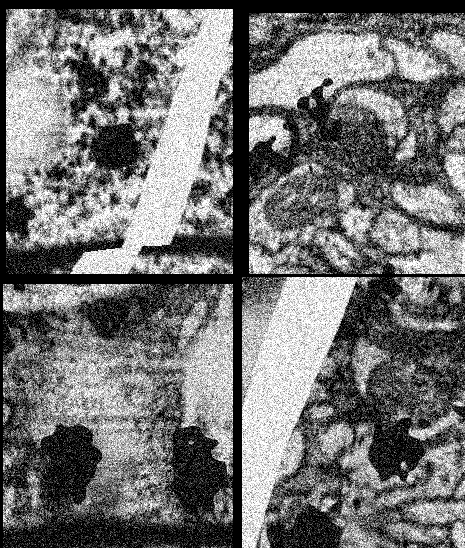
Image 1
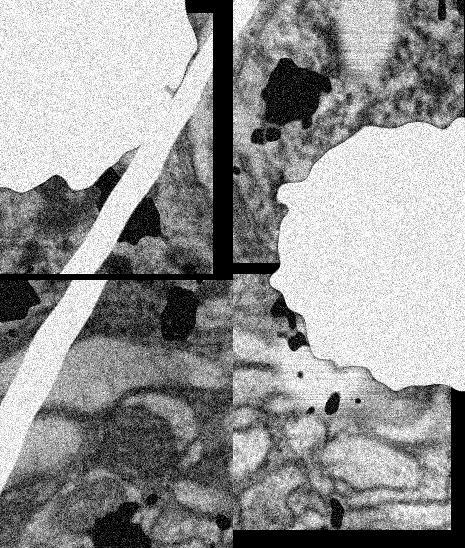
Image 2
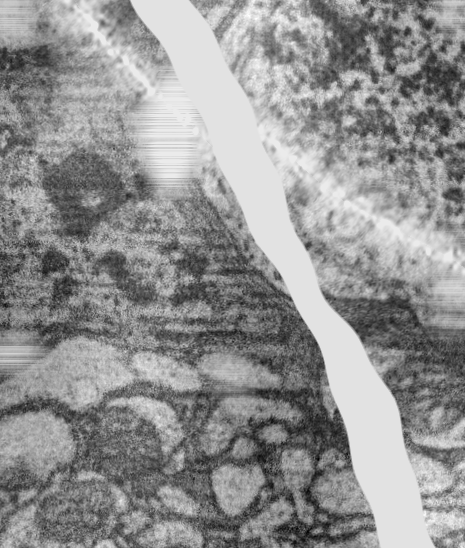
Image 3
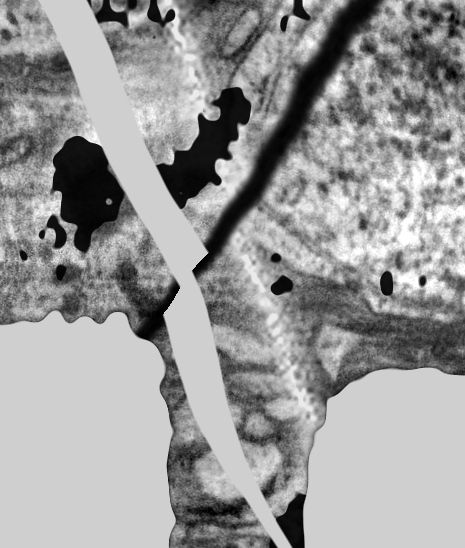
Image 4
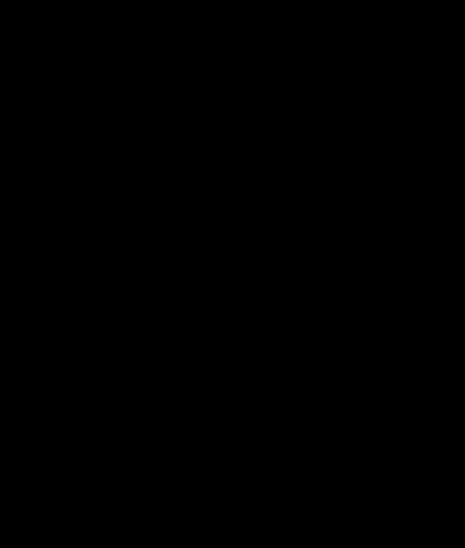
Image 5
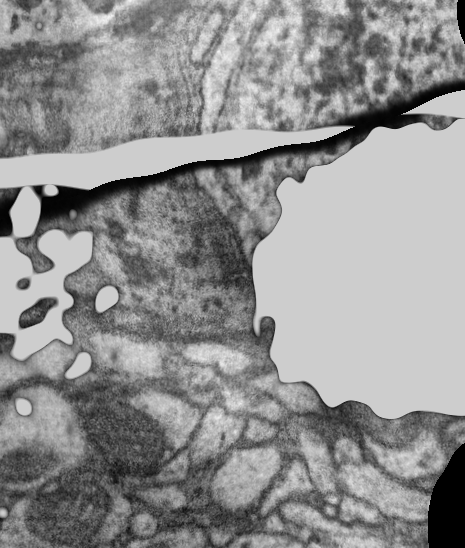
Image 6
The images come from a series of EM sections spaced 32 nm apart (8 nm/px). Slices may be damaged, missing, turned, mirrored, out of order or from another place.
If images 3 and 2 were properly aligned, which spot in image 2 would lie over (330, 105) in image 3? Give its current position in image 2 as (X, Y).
(323, 119)

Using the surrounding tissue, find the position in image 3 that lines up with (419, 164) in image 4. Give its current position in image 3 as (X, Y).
(439, 168)

